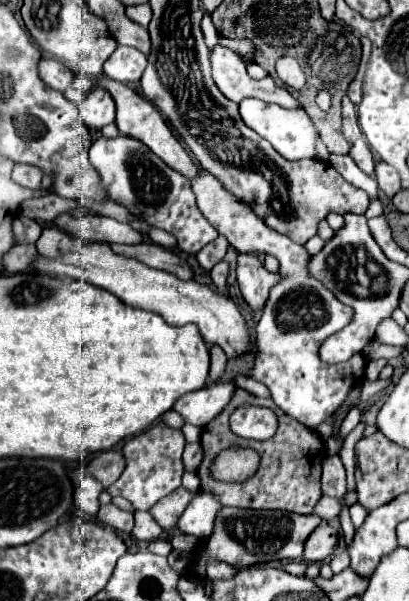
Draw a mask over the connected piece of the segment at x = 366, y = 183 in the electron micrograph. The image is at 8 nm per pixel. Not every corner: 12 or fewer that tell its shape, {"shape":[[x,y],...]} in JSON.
{"shape":[[329,155],[347,181],[371,199],[379,193],[377,181],[365,175],[349,155]]}

